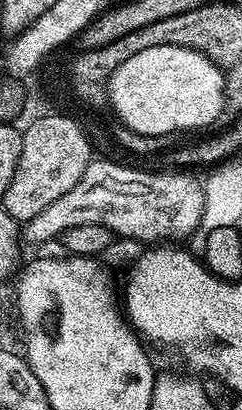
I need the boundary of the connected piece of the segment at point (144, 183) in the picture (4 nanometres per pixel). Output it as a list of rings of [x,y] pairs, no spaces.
[[[120,162],[88,163],[86,172],[66,196],[58,196],[54,204],[42,208],[38,216],[23,223],[22,242],[25,247],[40,246],[51,238],[59,239],[70,228],[78,228],[82,224],[98,224],[111,230],[113,235],[133,238],[144,244],[168,244],[173,240],[184,240],[187,234],[196,234],[200,228],[202,212],[204,211],[204,188],[201,179],[195,178],[192,172],[172,172],[176,174],[151,174],[148,170],[135,170],[132,166],[123,166]]]

